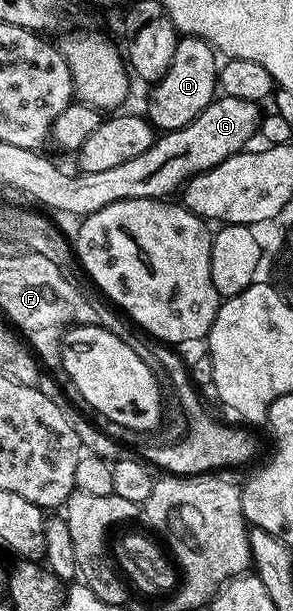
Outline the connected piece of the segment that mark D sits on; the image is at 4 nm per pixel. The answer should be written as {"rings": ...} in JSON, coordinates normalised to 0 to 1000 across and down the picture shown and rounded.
{"rings":[[[614,61],[604,85],[590,85],[590,105],[577,105],[577,118],[563,118],[549,133],[512,142],[515,162],[495,178],[502,198],[543,216],[631,209],[631,203],[655,200],[717,167],[734,165],[751,106],[737,77],[710,72],[696,62]]]}

